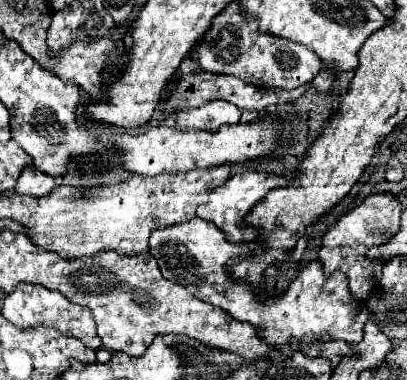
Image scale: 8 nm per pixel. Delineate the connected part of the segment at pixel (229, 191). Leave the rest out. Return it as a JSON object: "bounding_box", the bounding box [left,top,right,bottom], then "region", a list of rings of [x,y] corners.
{"bounding_box":[197,171,287,243],"region":[[[243,171],[229,177],[219,189],[213,189],[209,201],[197,207],[197,217],[215,223],[229,243],[251,243],[257,239],[257,229],[251,229],[245,223],[245,215],[251,211],[255,203],[259,203],[271,189],[285,187],[287,179],[273,175],[273,173],[257,173],[257,171]]]}

